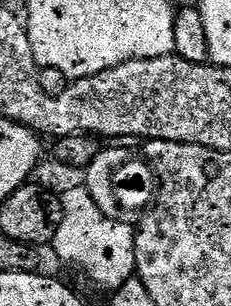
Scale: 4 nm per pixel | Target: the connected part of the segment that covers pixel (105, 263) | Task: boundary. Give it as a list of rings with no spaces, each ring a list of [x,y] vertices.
[[[87,187],[72,188],[63,193],[64,213],[62,226],[54,241],[56,256],[68,264],[77,264],[96,283],[107,290],[121,288],[127,280],[137,275],[136,233],[133,225],[124,220],[112,220],[96,204],[96,198]]]

